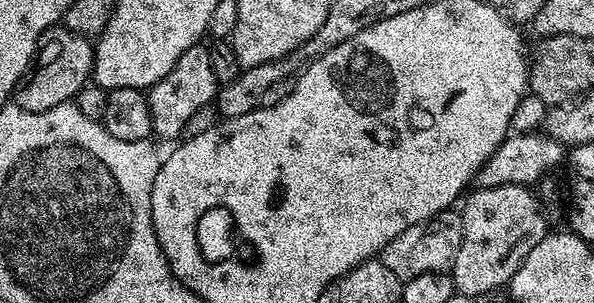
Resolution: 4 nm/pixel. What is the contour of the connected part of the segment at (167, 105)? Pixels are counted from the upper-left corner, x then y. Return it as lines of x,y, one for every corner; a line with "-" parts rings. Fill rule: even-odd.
196,45
185,49
185,53
177,57
177,65
173,65
173,69
169,69
169,73
165,73
165,77
161,77
161,81
154,83
146,92
152,132
163,139
178,140
189,123
189,117
193,117
197,109
212,106
216,94
217,84
208,48

